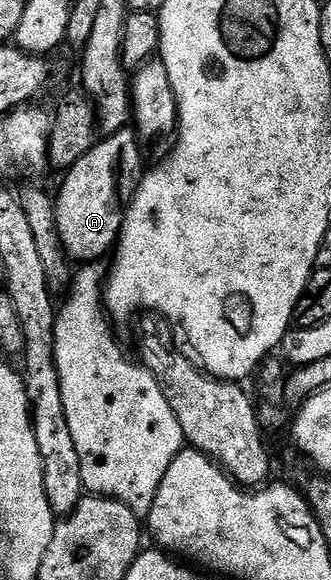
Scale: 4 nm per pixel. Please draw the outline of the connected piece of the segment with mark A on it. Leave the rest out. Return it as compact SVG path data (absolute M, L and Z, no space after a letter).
M135 129L119 130L117 134L101 137L78 164L71 166L63 175L64 183L60 186L60 195L55 195L57 228L61 236L61 244L68 258L76 264L87 264L107 259L120 241L120 229L124 223L124 212L132 203L140 180L146 173L146 155L136 137Z

